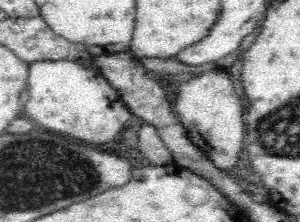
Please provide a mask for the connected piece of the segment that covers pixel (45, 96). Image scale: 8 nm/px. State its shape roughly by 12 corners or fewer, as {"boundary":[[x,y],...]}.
{"boundary":[[28,64],[23,107],[43,129],[117,140],[133,117],[101,71]]}

